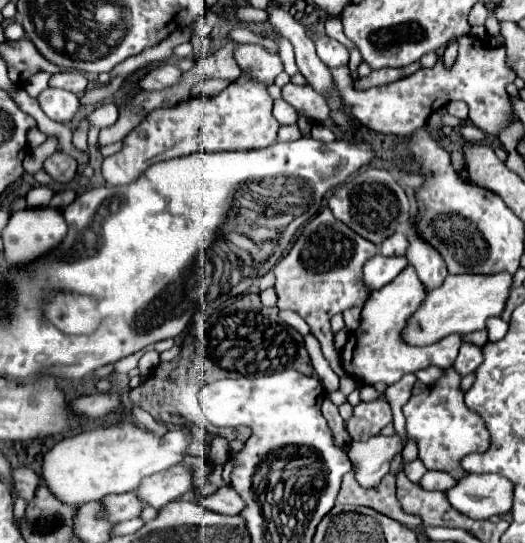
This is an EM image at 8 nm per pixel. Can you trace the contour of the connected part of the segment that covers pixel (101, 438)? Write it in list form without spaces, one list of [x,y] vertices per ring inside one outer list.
[[[135,424],[95,428],[57,442],[43,456],[41,478],[57,500],[71,506],[101,500],[107,494],[131,492],[139,486],[141,478],[179,464],[187,452],[185,448],[189,446],[187,438],[191,444],[191,434],[185,430],[169,430],[163,438],[157,438]]]

